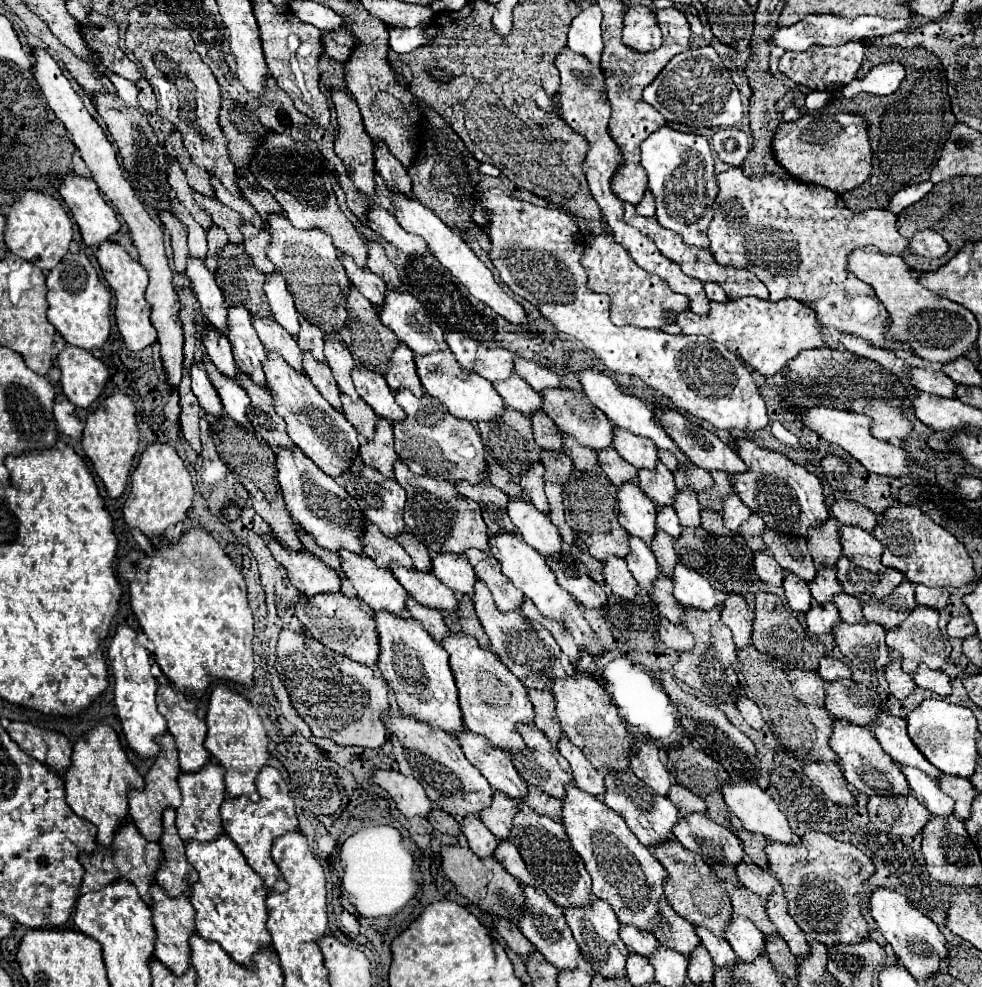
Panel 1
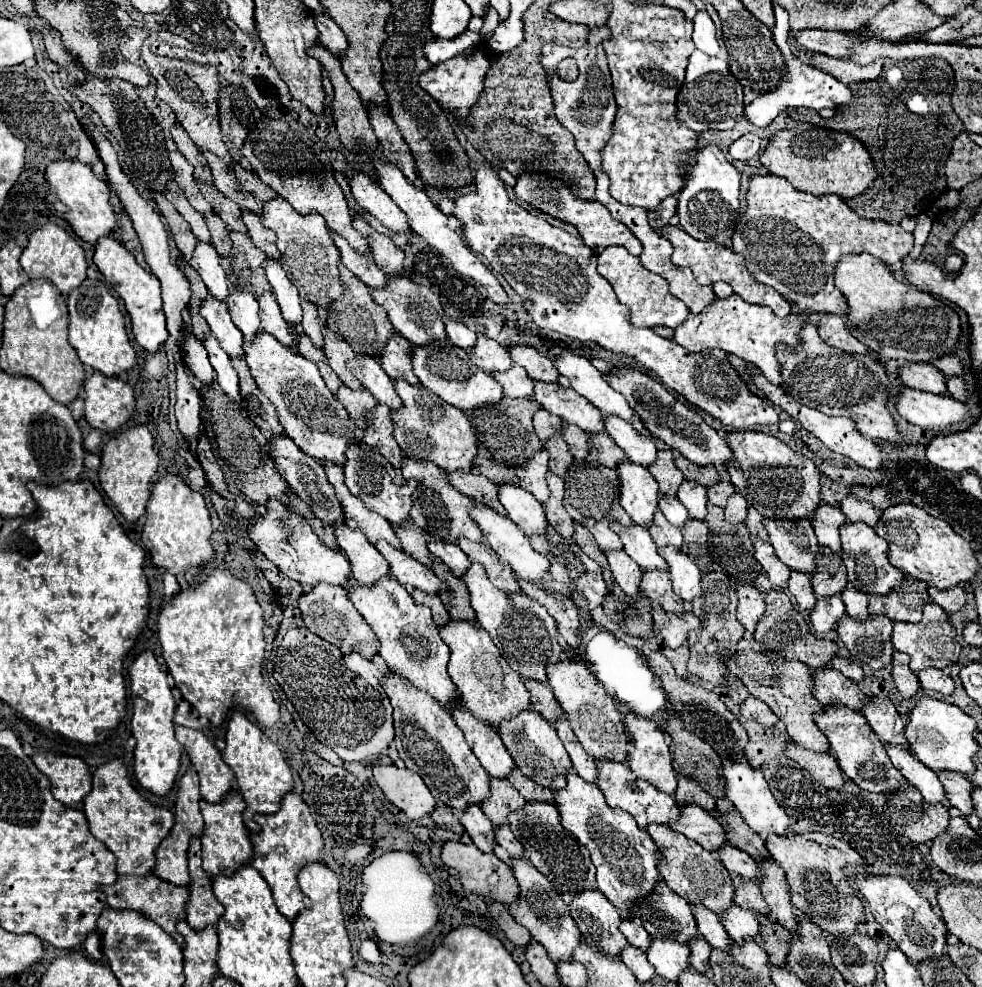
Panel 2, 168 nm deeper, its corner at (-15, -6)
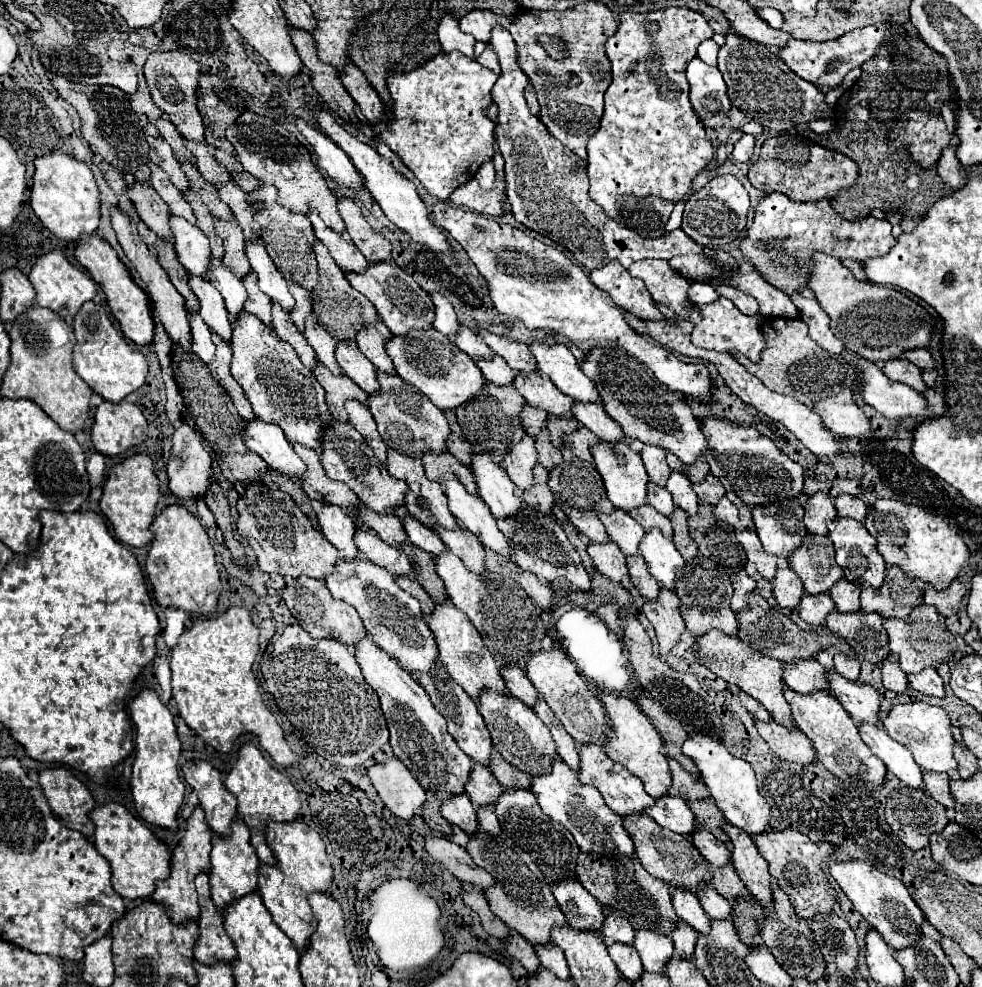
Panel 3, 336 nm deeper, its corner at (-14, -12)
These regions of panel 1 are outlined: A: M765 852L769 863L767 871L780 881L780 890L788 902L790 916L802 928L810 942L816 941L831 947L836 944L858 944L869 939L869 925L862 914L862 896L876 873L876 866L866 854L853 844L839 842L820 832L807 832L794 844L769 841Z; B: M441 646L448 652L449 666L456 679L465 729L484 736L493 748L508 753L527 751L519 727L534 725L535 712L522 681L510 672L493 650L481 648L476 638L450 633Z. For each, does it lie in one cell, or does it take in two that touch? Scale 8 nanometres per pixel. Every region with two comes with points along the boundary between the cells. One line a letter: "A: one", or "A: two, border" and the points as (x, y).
A: one
B: one

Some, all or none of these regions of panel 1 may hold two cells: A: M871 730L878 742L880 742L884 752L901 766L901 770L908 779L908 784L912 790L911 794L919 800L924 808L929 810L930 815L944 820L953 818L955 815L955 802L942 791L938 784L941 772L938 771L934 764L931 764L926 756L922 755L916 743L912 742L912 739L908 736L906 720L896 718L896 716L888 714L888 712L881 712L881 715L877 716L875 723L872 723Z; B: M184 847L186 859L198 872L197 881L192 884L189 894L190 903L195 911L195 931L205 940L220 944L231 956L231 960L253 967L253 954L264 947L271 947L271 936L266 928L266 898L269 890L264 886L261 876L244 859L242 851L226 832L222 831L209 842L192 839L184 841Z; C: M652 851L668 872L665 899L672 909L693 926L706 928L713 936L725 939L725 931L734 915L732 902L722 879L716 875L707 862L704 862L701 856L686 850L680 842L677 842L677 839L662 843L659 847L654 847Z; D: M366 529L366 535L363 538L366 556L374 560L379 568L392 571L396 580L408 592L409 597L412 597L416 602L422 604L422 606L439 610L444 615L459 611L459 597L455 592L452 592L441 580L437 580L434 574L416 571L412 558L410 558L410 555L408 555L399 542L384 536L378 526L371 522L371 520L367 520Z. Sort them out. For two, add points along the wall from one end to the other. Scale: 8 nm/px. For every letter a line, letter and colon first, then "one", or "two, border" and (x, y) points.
A: two, border (901, 767), (912, 766), (921, 769), (937, 781)
B: one
C: one
D: two, border (414, 569), (400, 566), (394, 562), (390, 566), (390, 570)

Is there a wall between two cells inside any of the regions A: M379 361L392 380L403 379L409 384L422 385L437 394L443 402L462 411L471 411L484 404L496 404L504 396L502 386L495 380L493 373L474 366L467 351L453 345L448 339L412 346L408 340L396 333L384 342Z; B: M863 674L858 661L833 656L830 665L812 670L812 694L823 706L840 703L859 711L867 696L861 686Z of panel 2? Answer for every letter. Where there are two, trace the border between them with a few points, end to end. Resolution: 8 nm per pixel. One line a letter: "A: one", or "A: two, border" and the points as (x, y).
A: two, border (412, 346), (409, 351), (411, 369), (420, 384)
B: two, border (830, 665), (845, 675), (860, 684)

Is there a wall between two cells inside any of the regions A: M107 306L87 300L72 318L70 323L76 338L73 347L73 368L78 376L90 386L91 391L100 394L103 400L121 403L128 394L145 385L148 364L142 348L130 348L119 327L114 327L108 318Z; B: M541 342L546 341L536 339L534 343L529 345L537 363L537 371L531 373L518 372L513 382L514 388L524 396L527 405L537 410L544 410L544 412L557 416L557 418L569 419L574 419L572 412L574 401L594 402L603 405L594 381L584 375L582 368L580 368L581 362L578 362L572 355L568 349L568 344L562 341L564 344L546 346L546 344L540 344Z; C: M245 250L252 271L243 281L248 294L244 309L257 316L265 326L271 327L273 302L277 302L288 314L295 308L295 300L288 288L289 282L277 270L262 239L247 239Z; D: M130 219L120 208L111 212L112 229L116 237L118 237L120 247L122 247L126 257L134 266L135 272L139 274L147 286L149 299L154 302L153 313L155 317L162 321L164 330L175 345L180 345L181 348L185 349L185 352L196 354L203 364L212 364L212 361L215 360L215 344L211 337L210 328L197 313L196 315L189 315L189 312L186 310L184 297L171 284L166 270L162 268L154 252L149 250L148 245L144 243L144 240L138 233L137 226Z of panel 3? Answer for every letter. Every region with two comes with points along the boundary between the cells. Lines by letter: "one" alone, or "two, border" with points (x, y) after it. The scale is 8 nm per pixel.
A: one
B: two, border (537, 371), (546, 376), (571, 399), (575, 400)
C: two, border (252, 270), (257, 279), (257, 285), (273, 301)
D: two, border (189, 315), (187, 319), (192, 337), (191, 348), (193, 351)

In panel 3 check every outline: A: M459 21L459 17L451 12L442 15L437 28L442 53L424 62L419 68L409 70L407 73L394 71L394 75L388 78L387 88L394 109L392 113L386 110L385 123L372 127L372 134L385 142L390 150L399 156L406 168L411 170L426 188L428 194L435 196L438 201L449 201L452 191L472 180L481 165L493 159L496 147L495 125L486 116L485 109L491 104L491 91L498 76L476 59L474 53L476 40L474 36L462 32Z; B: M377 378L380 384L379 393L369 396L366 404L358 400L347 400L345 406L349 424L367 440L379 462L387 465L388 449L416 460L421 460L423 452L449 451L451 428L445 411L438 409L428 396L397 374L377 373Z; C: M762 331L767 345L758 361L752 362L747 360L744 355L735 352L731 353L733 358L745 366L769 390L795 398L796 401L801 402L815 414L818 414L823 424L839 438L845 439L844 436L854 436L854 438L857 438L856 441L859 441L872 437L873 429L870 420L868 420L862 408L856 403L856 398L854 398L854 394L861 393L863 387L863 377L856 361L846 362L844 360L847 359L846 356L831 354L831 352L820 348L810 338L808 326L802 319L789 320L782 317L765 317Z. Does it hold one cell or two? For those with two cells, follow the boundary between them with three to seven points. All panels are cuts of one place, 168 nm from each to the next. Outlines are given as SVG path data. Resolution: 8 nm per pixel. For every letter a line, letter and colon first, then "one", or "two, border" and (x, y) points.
A: two, border (442, 52), (457, 50), (471, 58), (475, 58)
B: two, border (366, 404), (375, 422), (377, 432), (389, 448)
C: one

